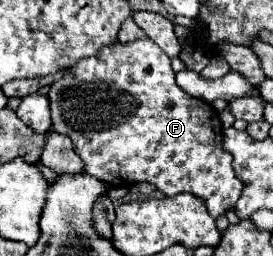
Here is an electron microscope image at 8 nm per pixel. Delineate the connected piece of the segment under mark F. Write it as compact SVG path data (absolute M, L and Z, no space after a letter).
M149 38L127 44L113 42L97 56L71 64L59 80L51 82L47 92L53 128L71 138L75 152L83 160L83 172L99 178L107 186L125 186L137 182L155 184L165 196L189 192L201 198L213 218L223 216L235 206L243 184L233 174L231 154L223 152L223 126L217 110L175 84L175 72L169 56Z

